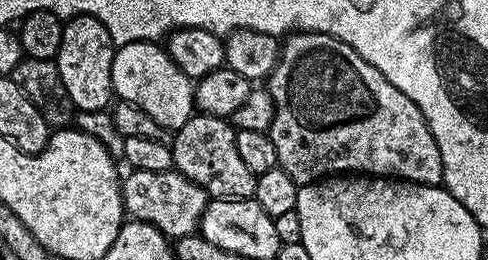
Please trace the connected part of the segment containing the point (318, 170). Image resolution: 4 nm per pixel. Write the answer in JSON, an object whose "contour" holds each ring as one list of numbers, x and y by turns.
{"contour":[[306,30,290,33,280,43,280,58,269,74,267,89,271,100,275,100,275,116,267,133,271,144,275,144,279,169,287,172,298,187,342,172,420,182,423,186,442,185,443,156,423,112,379,68,367,64,351,44,343,44,330,34]]}

